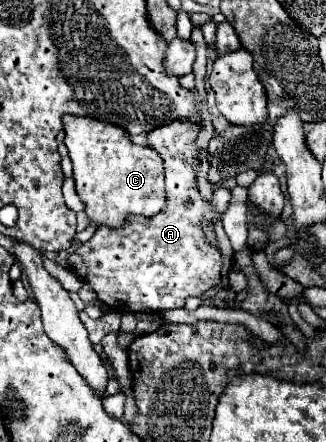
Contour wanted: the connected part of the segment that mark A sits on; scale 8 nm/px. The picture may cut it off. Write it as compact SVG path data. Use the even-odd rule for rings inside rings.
M174 121L168 125L162 125L146 135L148 145L158 151L158 155L164 161L166 171L166 207L152 217L132 217L128 219L128 225L122 229L110 229L110 227L98 227L90 241L86 241L80 249L72 251L68 255L68 267L84 281L88 283L98 299L108 305L112 311L118 313L156 313L166 309L184 307L186 297L198 297L202 291L212 289L220 283L222 277L222 251L206 241L206 233L202 229L202 221L208 221L214 225L216 217L222 217L232 201L232 191L228 187L216 187L210 201L204 201L198 191L198 171L202 167L200 161L200 149L196 147L198 133L202 131L200 123L194 121Z

